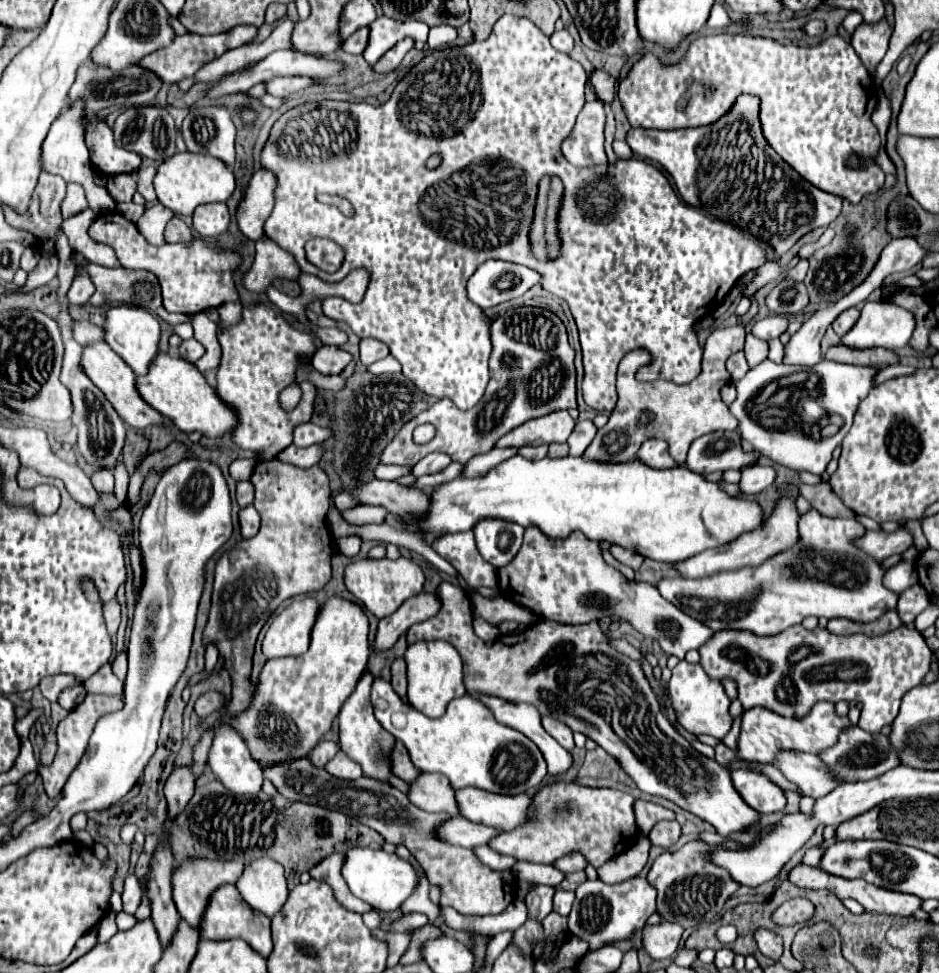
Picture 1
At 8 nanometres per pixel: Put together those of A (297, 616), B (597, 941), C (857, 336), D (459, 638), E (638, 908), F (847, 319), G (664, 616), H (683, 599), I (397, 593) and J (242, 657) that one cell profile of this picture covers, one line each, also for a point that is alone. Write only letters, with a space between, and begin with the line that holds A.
A
B E
C
D
F
G
H
I
J

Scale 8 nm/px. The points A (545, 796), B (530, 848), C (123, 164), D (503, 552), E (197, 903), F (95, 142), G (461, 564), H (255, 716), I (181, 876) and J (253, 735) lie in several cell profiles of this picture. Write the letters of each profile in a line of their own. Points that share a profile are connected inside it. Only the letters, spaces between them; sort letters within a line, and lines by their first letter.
A B
C F
D
E I
G
H J

